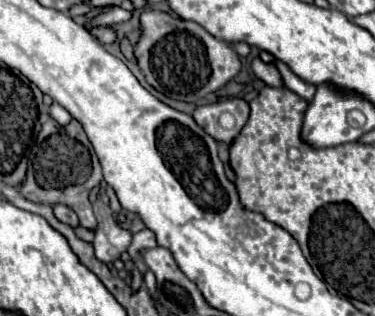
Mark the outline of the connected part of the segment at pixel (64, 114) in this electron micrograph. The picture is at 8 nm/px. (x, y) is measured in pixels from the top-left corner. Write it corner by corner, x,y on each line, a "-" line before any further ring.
52,104
50,106
50,116
56,120
56,122
60,122
60,126
66,126
70,120
72,120
72,116
68,114
68,110
64,110
60,104

